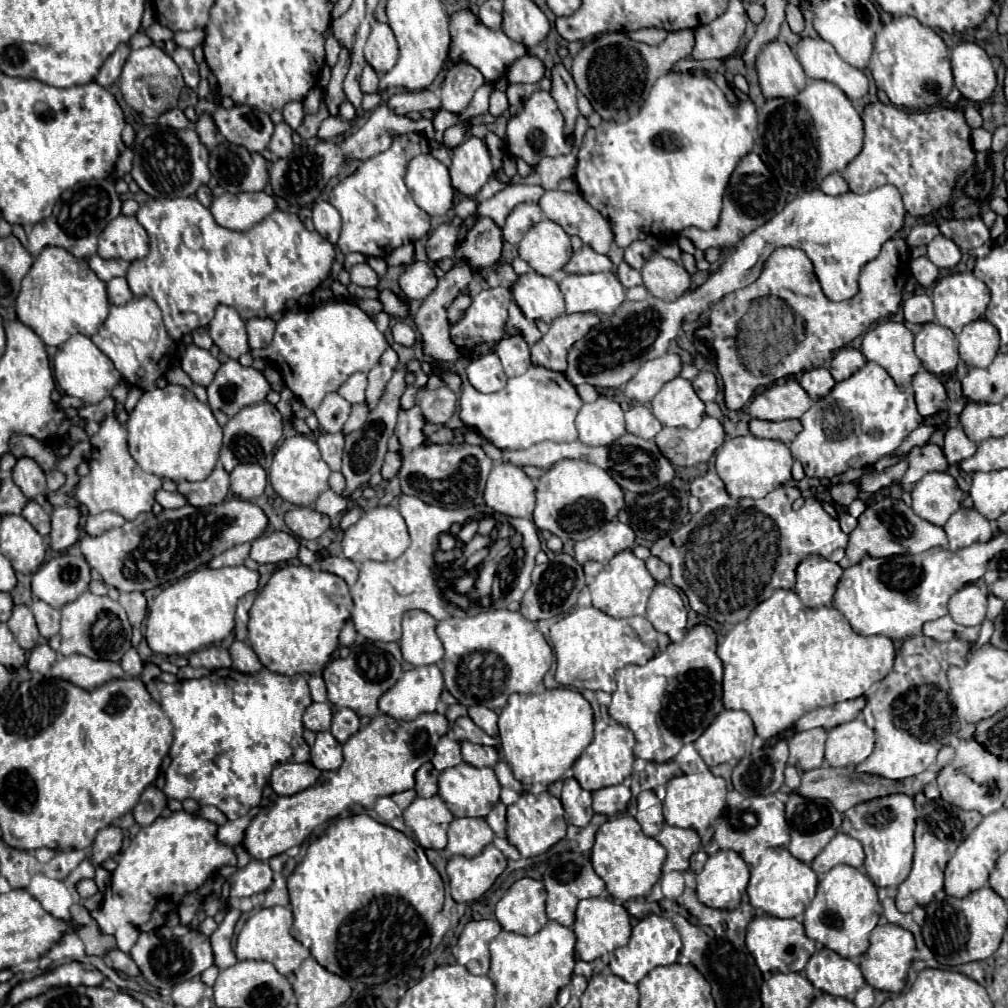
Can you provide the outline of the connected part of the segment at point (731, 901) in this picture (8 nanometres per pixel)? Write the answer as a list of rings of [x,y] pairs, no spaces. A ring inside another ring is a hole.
[[[717,851],[696,876],[696,895],[713,909],[735,909],[749,883],[749,867],[735,851]]]

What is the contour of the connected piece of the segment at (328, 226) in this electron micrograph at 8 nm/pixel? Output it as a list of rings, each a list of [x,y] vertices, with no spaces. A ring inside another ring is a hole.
[[[315,201],[313,203],[313,225],[321,237],[325,237],[329,243],[337,243],[341,235],[341,217],[339,211],[329,201]]]

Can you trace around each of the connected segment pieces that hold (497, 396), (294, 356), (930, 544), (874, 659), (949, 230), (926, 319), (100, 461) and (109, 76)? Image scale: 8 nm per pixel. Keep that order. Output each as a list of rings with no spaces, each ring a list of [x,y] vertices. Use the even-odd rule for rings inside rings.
[[[531,365],[527,373],[509,379],[509,383],[497,393],[485,395],[471,385],[465,385],[459,399],[459,415],[465,425],[477,429],[495,447],[503,451],[521,451],[541,441],[577,441],[575,417],[581,405],[581,397],[563,373]]]
[[[325,303],[313,311],[285,313],[277,321],[275,337],[269,347],[255,349],[251,355],[265,361],[275,361],[285,371],[285,383],[291,393],[311,411],[319,407],[323,397],[339,387],[357,371],[369,373],[387,349],[383,333],[375,327],[375,321],[353,303]]]
[[[881,499],[865,509],[865,513],[859,517],[857,529],[849,535],[849,545],[845,549],[845,557],[839,561],[839,565],[845,569],[849,565],[855,565],[865,555],[871,557],[891,557],[891,555],[913,555],[923,553],[927,549],[935,547],[947,547],[949,541],[945,537],[943,527],[937,527],[919,515],[911,507],[907,507],[901,499]]]
[[[777,589],[767,601],[763,601],[761,605],[757,605],[757,609],[753,609],[753,613],[737,623],[723,639],[723,643],[717,647],[717,655],[719,659],[723,661],[723,669],[725,669],[725,675],[723,675],[723,705],[725,709],[741,709],[741,711],[747,711],[749,717],[753,719],[755,723],[755,731],[759,737],[773,737],[777,735],[779,731],[783,731],[785,727],[789,727],[791,723],[795,723],[801,715],[817,709],[817,707],[829,707],[829,705],[835,705],[839,701],[849,701],[849,699],[857,699],[861,695],[867,693],[867,689],[875,683],[875,681],[881,681],[885,679],[891,669],[893,669],[893,661],[895,661],[895,647],[893,647],[893,641],[883,637],[883,635],[871,635],[871,637],[863,637],[863,635],[857,635],[853,633],[851,625],[847,623],[847,619],[835,609],[835,607],[821,607],[821,609],[809,609],[801,603],[801,599],[797,597],[795,591],[789,591],[789,589]]]
[[[951,219],[951,221],[943,221],[939,225],[939,231],[941,231],[941,235],[953,239],[955,245],[963,253],[967,253],[967,251],[971,251],[975,247],[981,247],[983,243],[987,243],[991,239],[989,229],[985,227],[985,223],[981,219],[965,219],[965,221]]]
[[[917,293],[911,295],[905,303],[903,303],[903,313],[905,313],[905,321],[909,323],[931,323],[935,321],[935,311],[933,311],[933,301],[929,295],[925,293]]]
[[[113,413],[103,419],[99,433],[91,437],[91,447],[93,447],[89,457],[91,473],[85,475],[75,489],[75,497],[79,499],[79,503],[89,507],[89,515],[109,509],[131,521],[139,513],[151,511],[155,503],[155,491],[161,489],[161,479],[157,475],[145,473],[129,455],[125,425],[117,423]]]
[[[121,43],[117,47],[117,51],[103,63],[103,67],[101,67],[101,71],[99,71],[97,79],[95,79],[101,87],[107,87],[109,89],[113,83],[119,81],[119,75],[121,75],[121,69],[123,69],[123,63],[125,63],[129,51],[131,51],[129,45],[127,43]]]

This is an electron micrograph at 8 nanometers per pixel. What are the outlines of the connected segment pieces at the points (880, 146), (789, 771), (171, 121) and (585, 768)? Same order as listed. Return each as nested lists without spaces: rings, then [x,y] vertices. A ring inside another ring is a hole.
[[[869,103],[863,109],[863,151],[841,173],[853,193],[869,193],[881,185],[895,185],[903,197],[905,211],[925,217],[949,203],[957,179],[975,167],[975,151],[969,141],[971,127],[955,109],[907,113],[891,103]]]
[[[787,766],[785,769],[785,785],[789,791],[793,791],[793,789],[797,789],[797,785],[801,785],[801,775],[793,766]]]
[[[179,107],[163,113],[159,117],[159,123],[167,125],[167,127],[173,127],[173,129],[185,129],[185,127],[189,127],[189,119],[185,117],[185,113]]]
[[[611,723],[605,731],[595,733],[593,743],[581,753],[581,757],[573,765],[573,773],[575,773],[575,779],[579,781],[579,785],[587,791],[597,791],[597,789],[603,789],[609,785],[623,783],[631,775],[631,765],[635,761],[633,743],[635,743],[633,733],[619,723]]]

